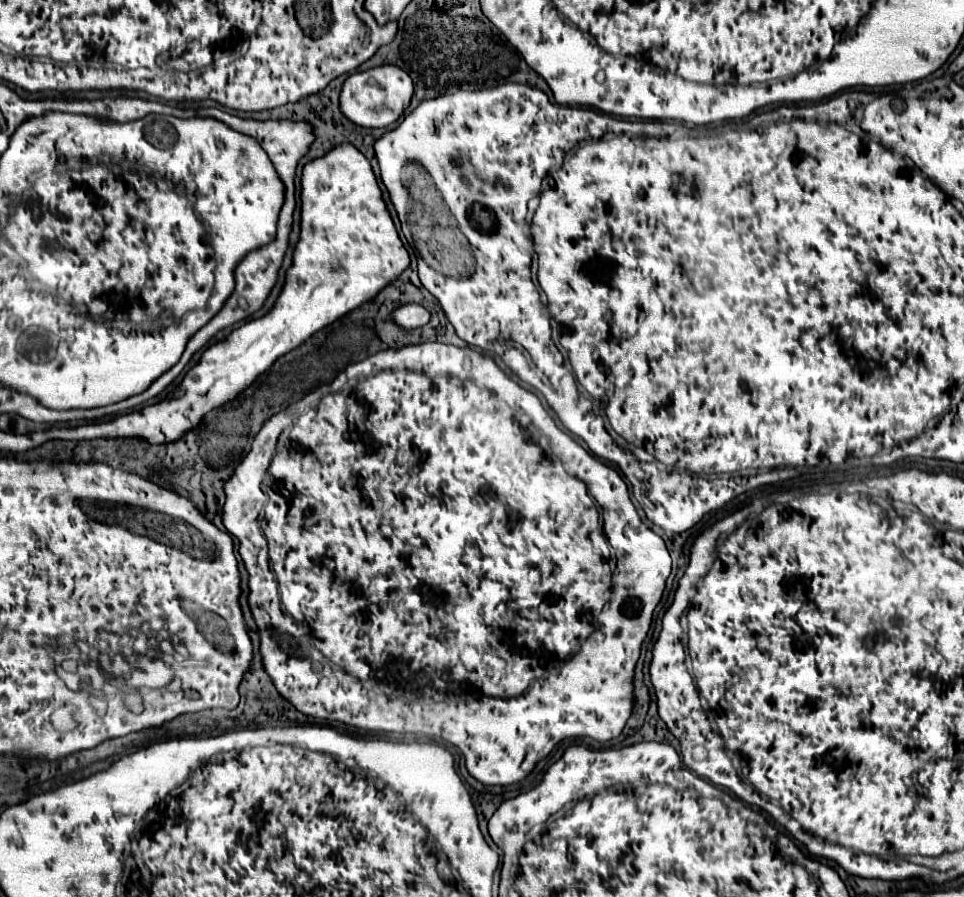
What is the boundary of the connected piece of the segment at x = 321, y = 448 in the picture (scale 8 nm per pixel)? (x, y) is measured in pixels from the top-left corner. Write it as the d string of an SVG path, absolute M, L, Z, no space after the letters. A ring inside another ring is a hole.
M422 343L422 345L408 345L408 347L402 347L398 351L382 351L382 353L368 357L362 363L348 367L352 373L358 373L358 379L354 379L352 383L344 383L340 389L332 389L328 385L324 385L324 389L318 387L314 393L306 395L302 401L298 401L298 403L290 405L288 409L284 409L282 413L274 415L260 429L260 433L256 435L256 439L252 443L250 453L244 457L244 461L238 465L232 479L224 487L226 489L226 503L222 507L222 521L224 521L226 529L240 539L240 555L244 559L248 573L250 573L250 597L248 597L248 601L250 601L250 609L252 609L252 615L256 619L256 625L258 625L260 639L262 639L260 651L262 651L264 667L266 667L266 673L272 677L278 693L284 699L288 699L304 715L326 719L326 721L340 721L340 723L346 723L346 725L352 725L358 729L366 729L366 731L422 733L428 737L440 737L440 739L460 747L460 751L466 757L466 769L474 779L478 779L480 783L486 783L486 785L510 785L510 783L522 781L534 769L534 765L540 759L544 759L552 751L552 747L556 743L564 741L566 737L592 737L596 741L608 741L608 739L614 739L622 733L626 721L632 715L632 707L634 707L634 667L636 667L636 661L640 657L642 641L646 639L646 633L650 629L652 613L662 599L666 579L672 571L672 559L670 559L670 553L668 553L664 541L640 521L638 511L630 501L628 487L622 481L622 477L612 467L608 467L607 463L598 457L596 458L592 453L588 453L573 437L570 437L566 430L554 423L552 417L554 418L556 413L548 405L546 397L538 389L521 382L512 373L512 370L504 365L504 361L503 369L498 366L495 362L495 354L481 353L483 355L480 355L472 349L478 352L484 351L468 344L465 347L454 347L454 345L442 345L442 343ZM384 365L406 365L406 369L384 371ZM258 527L262 529L266 541L258 541Z

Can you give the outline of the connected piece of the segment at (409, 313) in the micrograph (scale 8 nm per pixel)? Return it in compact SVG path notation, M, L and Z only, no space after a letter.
M406 303L392 311L392 321L402 329L424 327L428 323L428 319L430 319L428 309L424 309L422 305L416 305L416 303Z

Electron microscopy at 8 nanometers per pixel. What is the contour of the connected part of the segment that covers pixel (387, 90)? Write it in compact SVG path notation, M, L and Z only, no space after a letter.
M384 65L384 67L352 73L342 85L340 111L346 115L348 121L360 127L370 127L370 129L390 127L398 121L398 117L410 105L412 91L414 91L412 79L400 67L394 67L394 65Z

